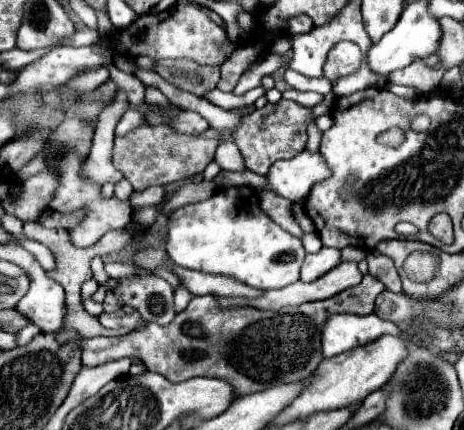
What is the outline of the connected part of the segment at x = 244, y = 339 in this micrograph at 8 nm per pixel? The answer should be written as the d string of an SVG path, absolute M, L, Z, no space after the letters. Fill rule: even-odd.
M372 277L364 279L332 299L304 303L300 307L284 307L280 311L256 311L256 309L216 309L212 295L192 297L186 311L174 317L170 325L148 323L142 329L130 331L122 337L92 337L82 339L76 331L64 329L56 333L56 341L78 343L82 351L82 365L94 367L112 359L132 357L140 359L148 371L160 373L172 383L180 383L192 377L218 377L232 383L238 395L250 395L264 391L272 385L294 383L312 375L322 361L320 329L328 313L356 313L370 315L374 311L376 297L384 291L384 285Z

